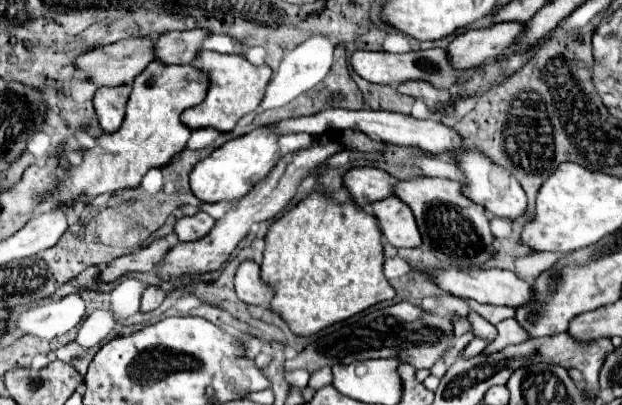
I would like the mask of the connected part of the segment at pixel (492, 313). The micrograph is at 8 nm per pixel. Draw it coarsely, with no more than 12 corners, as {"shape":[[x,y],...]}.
{"shape":[[466,300],[470,310],[492,324],[514,318],[514,308],[482,306]]}

